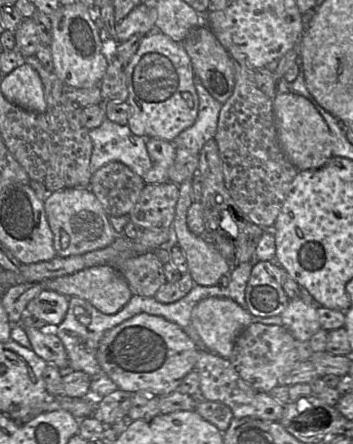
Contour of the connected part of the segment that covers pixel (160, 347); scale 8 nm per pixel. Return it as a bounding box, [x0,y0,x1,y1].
[97,313,199,396]

